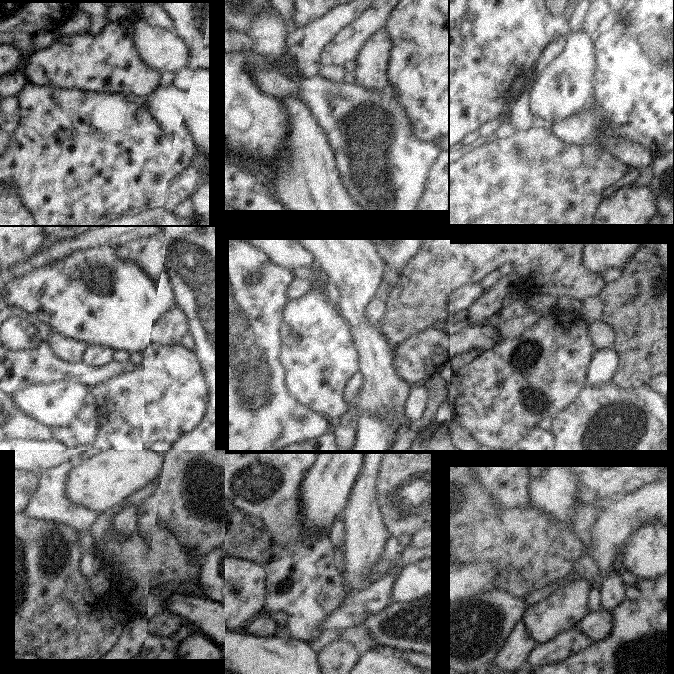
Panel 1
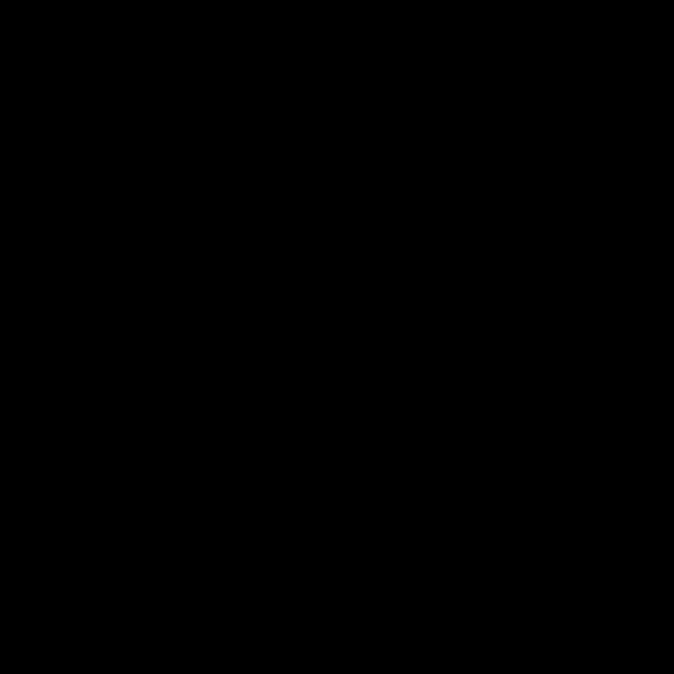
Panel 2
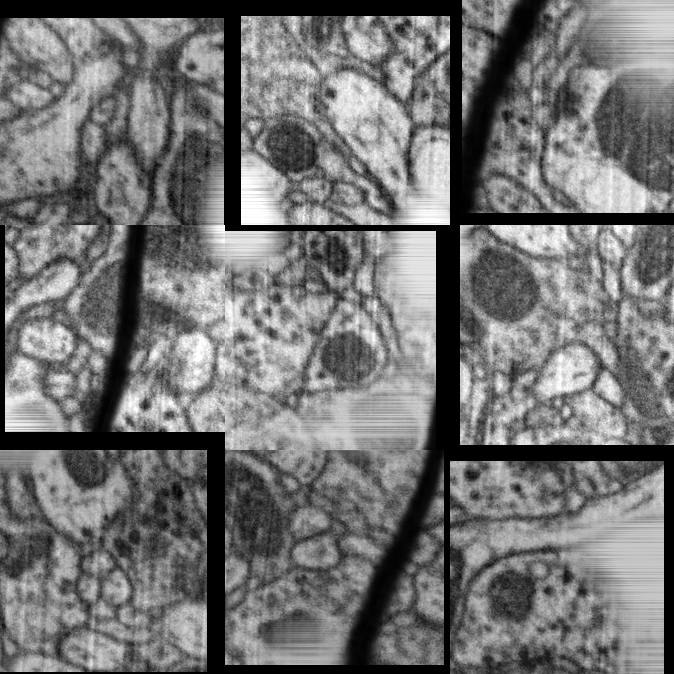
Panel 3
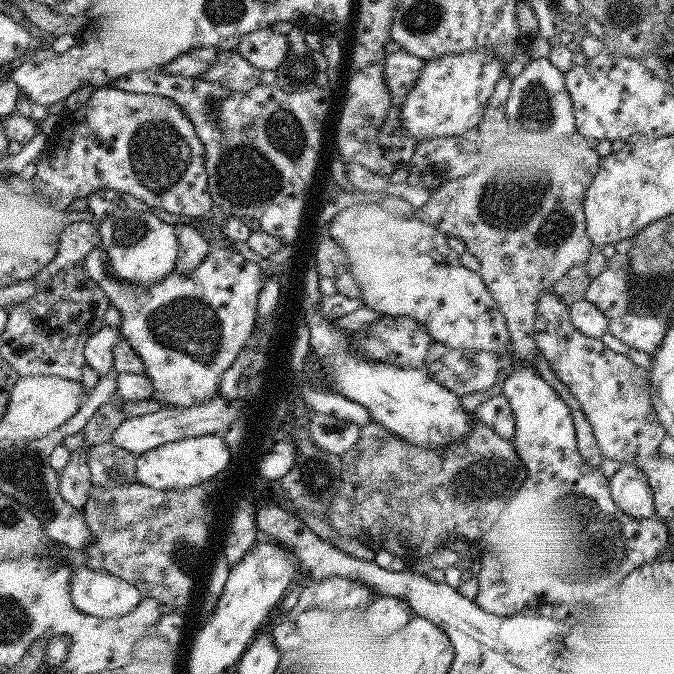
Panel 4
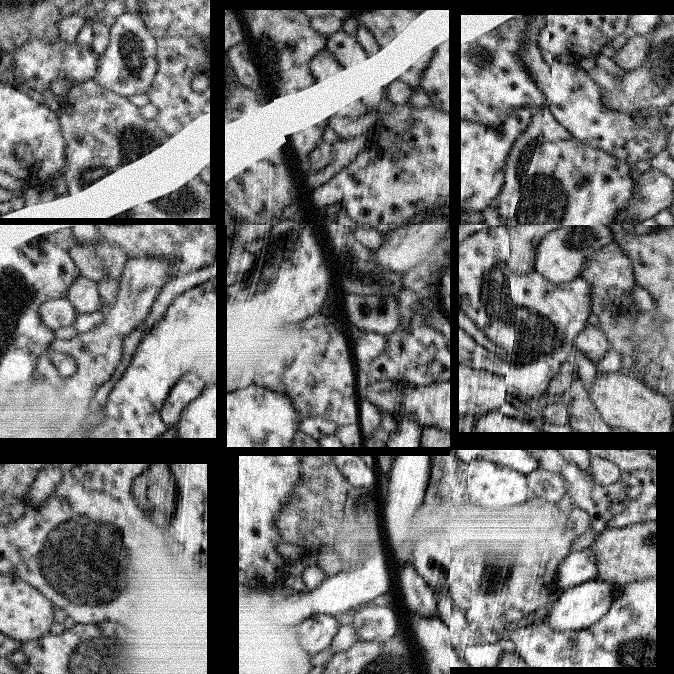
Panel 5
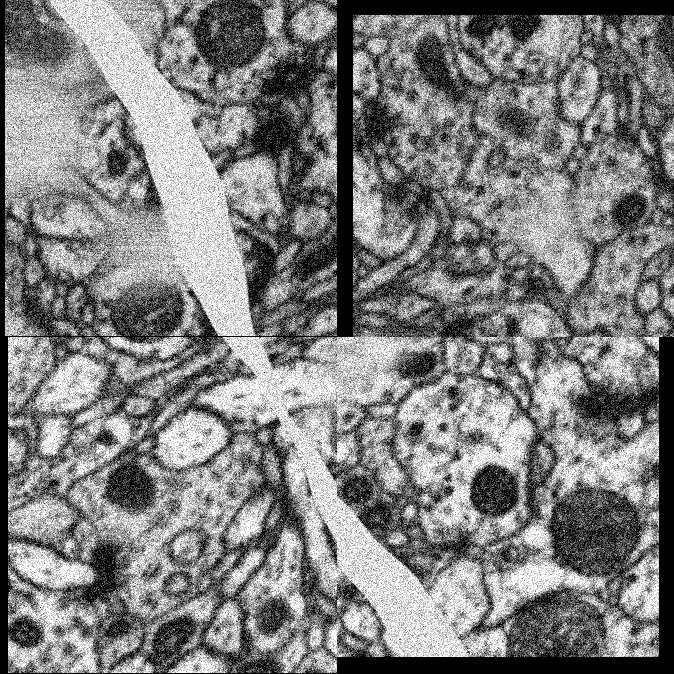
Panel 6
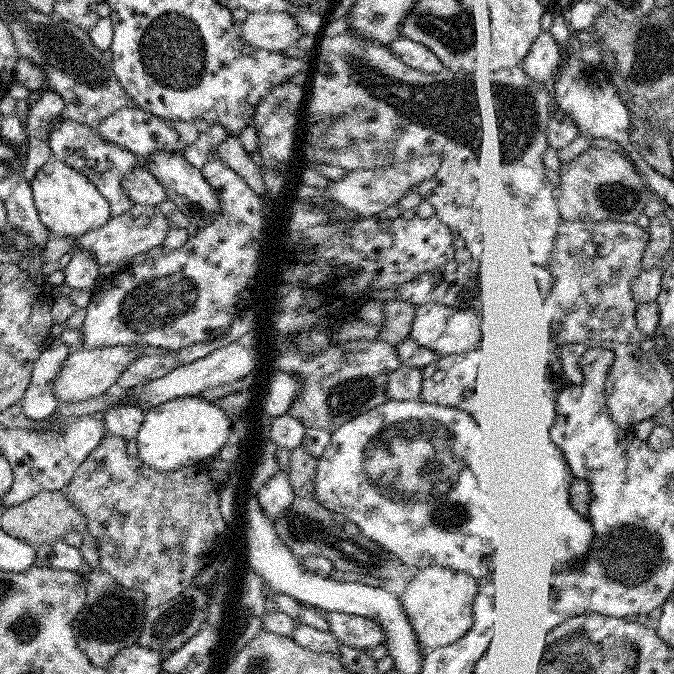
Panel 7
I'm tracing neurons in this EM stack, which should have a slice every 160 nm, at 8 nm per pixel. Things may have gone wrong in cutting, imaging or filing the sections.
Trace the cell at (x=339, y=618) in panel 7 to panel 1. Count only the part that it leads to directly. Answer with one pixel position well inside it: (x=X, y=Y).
(x=455, y=584)

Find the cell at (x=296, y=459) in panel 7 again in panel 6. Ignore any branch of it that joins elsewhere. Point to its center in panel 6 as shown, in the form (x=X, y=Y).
(x=376, y=435)

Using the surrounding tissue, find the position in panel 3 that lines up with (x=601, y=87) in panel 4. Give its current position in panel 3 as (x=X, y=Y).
(x=290, y=325)

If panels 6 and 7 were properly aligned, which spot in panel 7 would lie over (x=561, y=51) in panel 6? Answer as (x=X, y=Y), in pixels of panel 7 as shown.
(x=523, y=42)

